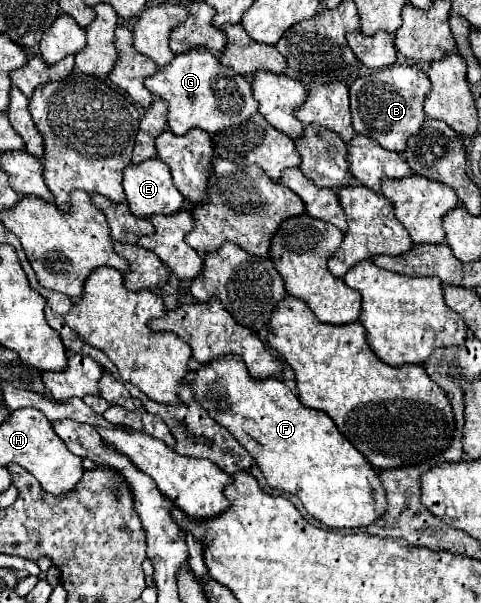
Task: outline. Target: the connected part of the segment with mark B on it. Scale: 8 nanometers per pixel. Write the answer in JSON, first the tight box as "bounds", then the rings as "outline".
{"bounds":[349,64,431,152],"outline":[[[393,64],[369,76],[357,78],[349,88],[355,132],[377,140],[385,150],[403,152],[407,148],[407,140],[419,134],[427,118],[423,102],[429,96],[429,92],[431,92],[431,82],[423,72],[423,68],[417,64],[415,66]]]}

